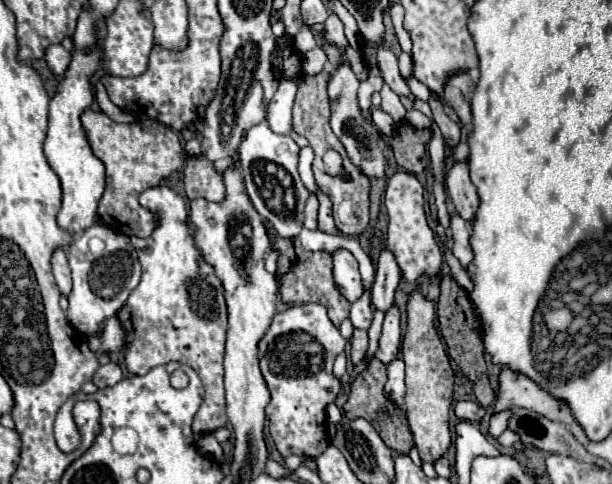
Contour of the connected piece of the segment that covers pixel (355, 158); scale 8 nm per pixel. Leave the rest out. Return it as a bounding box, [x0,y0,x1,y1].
[328,63,386,181]

